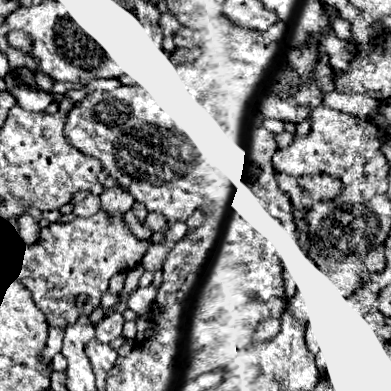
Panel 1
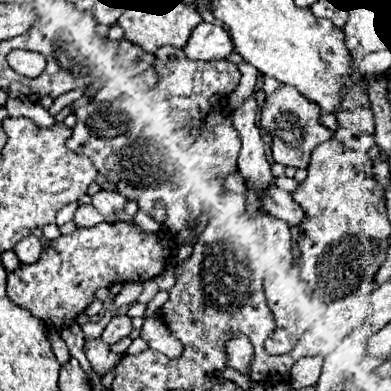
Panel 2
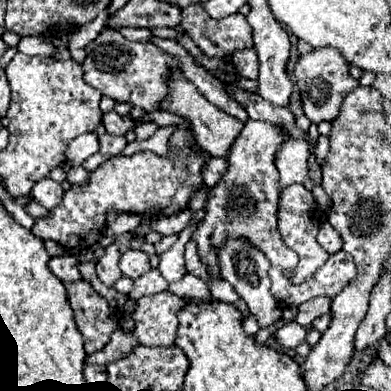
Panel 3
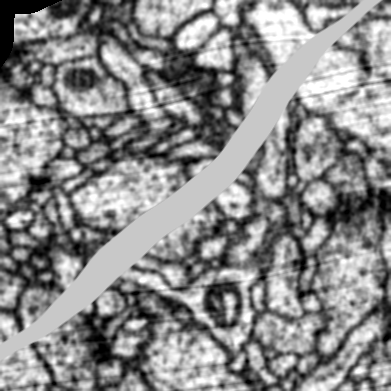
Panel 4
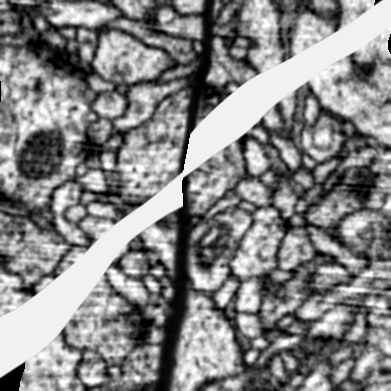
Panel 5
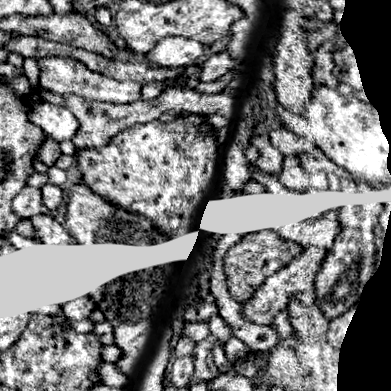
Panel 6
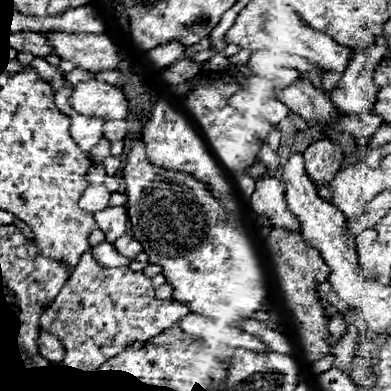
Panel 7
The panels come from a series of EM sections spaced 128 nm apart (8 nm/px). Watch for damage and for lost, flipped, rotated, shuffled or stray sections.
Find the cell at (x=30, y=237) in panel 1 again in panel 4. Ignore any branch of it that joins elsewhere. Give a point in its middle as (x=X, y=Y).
(x=19, y=219)

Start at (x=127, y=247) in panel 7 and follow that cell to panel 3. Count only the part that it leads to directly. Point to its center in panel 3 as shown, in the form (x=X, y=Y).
(x=135, y=264)

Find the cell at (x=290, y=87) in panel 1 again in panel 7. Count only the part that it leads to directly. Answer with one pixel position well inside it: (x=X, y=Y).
(x=323, y=160)

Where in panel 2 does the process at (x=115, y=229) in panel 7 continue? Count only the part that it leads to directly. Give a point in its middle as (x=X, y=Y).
(x=103, y=360)

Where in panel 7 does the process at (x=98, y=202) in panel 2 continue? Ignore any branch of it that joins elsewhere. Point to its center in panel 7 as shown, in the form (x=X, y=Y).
(x=99, y=101)

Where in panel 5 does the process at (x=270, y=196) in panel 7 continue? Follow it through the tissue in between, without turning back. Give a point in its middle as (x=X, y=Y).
(x=249, y=188)

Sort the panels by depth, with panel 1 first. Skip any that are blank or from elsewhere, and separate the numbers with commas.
1, 2, 3, 4, 5, 6, 7

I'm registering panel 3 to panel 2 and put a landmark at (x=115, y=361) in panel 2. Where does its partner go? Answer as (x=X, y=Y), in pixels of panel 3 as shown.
(x=131, y=295)

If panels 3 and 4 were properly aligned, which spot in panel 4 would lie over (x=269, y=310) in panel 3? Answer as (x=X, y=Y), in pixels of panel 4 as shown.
(x=249, y=362)

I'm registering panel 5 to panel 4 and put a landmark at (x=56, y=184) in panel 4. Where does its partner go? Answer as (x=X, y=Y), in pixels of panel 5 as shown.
(x=91, y=157)

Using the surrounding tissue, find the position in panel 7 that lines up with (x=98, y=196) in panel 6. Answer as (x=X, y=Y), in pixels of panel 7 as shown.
(x=150, y=174)

